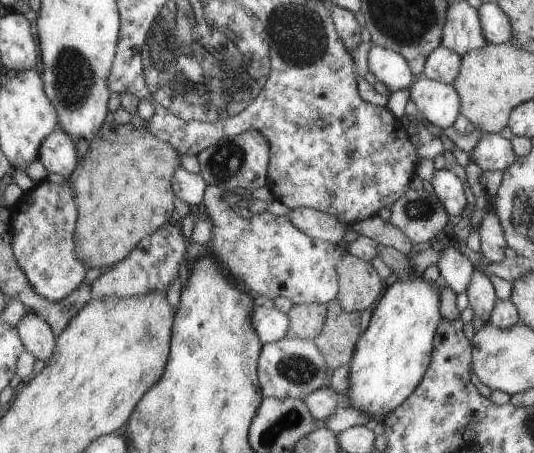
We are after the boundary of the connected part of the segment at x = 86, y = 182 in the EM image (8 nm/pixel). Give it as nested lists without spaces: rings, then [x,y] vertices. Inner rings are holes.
[[[105,122],[92,139],[88,153],[79,161],[76,171],[69,178],[79,205],[75,231],[76,253],[88,269],[100,267],[106,272],[119,261],[125,260],[145,237],[166,225],[174,209],[171,179],[176,169],[180,168],[179,155],[175,146],[160,141],[148,128],[136,128],[132,123]]]

